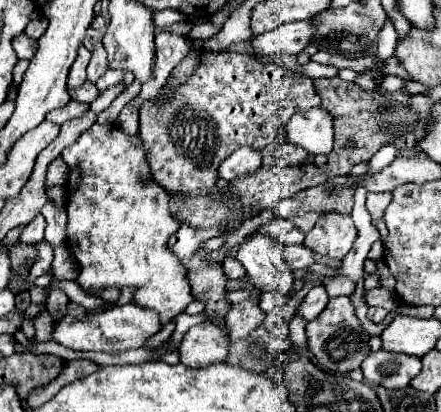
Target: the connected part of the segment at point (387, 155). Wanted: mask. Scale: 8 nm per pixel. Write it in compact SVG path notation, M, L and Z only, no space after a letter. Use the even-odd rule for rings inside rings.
M388 144L382 146L370 159L369 169L366 174L375 174L380 172L385 166L388 166L398 156L397 149Z

